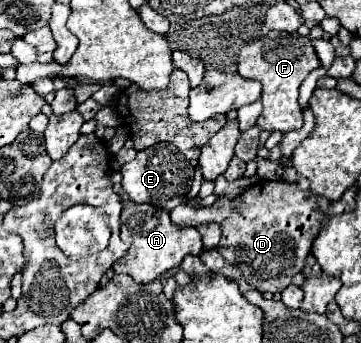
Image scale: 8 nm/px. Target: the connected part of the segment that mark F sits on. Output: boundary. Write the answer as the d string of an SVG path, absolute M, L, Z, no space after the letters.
M268 32L268 36L258 38L248 42L242 50L240 50L240 60L238 60L238 74L244 78L254 78L262 82L262 104L264 104L264 112L258 118L258 126L262 130L270 130L270 132L290 132L290 130L298 130L304 124L302 118L302 110L298 106L298 88L300 84L306 80L306 76L320 66L320 60L314 52L314 46L310 44L310 38L302 38L302 36L294 36L290 38L290 34L286 32Z

